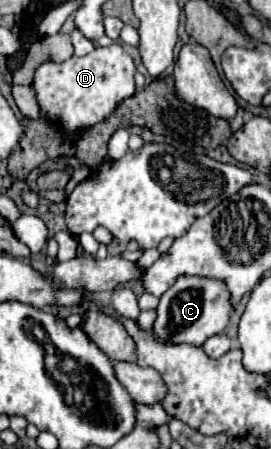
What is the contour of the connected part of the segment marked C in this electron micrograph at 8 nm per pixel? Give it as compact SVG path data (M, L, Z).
M182 275L176 279L176 283L160 297L160 305L156 309L158 317L154 323L154 333L162 341L170 343L190 343L190 345L202 345L212 335L218 335L228 325L228 317L232 311L230 303L230 291L228 287L210 277L188 277Z

